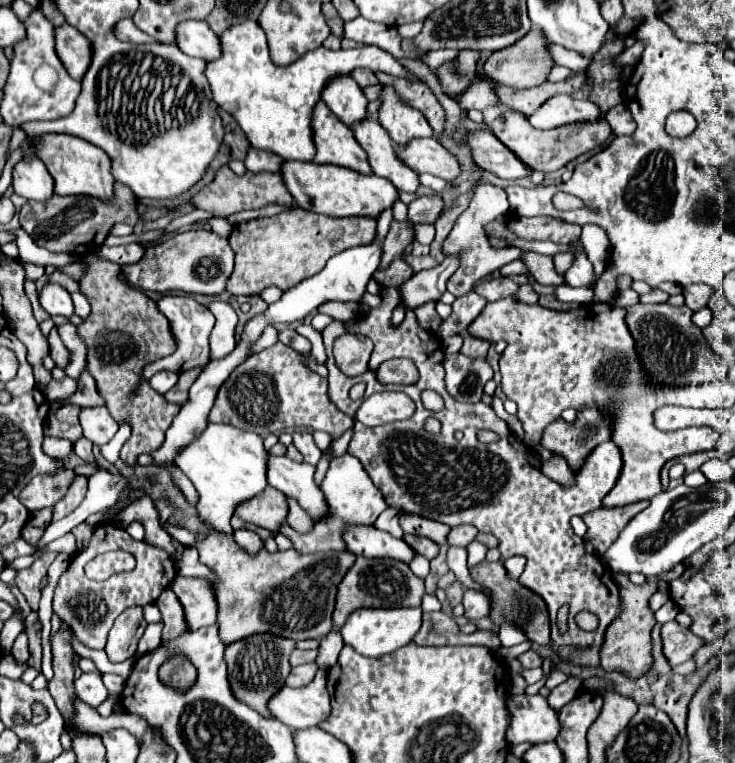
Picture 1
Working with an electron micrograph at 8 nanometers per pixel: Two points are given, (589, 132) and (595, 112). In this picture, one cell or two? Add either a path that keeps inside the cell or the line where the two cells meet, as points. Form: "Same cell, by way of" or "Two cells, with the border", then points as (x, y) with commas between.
Two cells, with the border (527, 117), (529, 123), (535, 129), (540, 130), (557, 129), (557, 127), (564, 127), (573, 123), (594, 123), (604, 118)

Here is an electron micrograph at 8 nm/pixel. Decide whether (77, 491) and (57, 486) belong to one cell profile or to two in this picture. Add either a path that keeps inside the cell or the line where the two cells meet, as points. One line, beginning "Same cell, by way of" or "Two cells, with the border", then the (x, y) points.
Two cells, with the border (52, 508), (54, 508), (54, 506), (67, 494), (69, 487), (73, 484), (74, 478), (77, 478), (78, 476)

